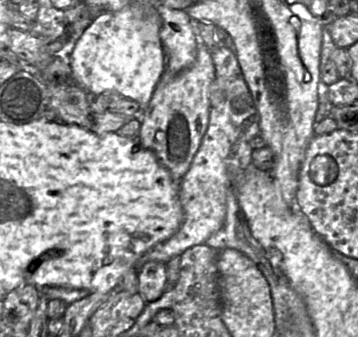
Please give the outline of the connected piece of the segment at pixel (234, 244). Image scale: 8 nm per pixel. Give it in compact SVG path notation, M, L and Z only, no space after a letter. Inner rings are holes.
M229 189L226 204L227 212L223 227L212 234L205 244L218 251L226 248L236 249L254 261L259 253L252 247L254 237L238 203L235 189Z

